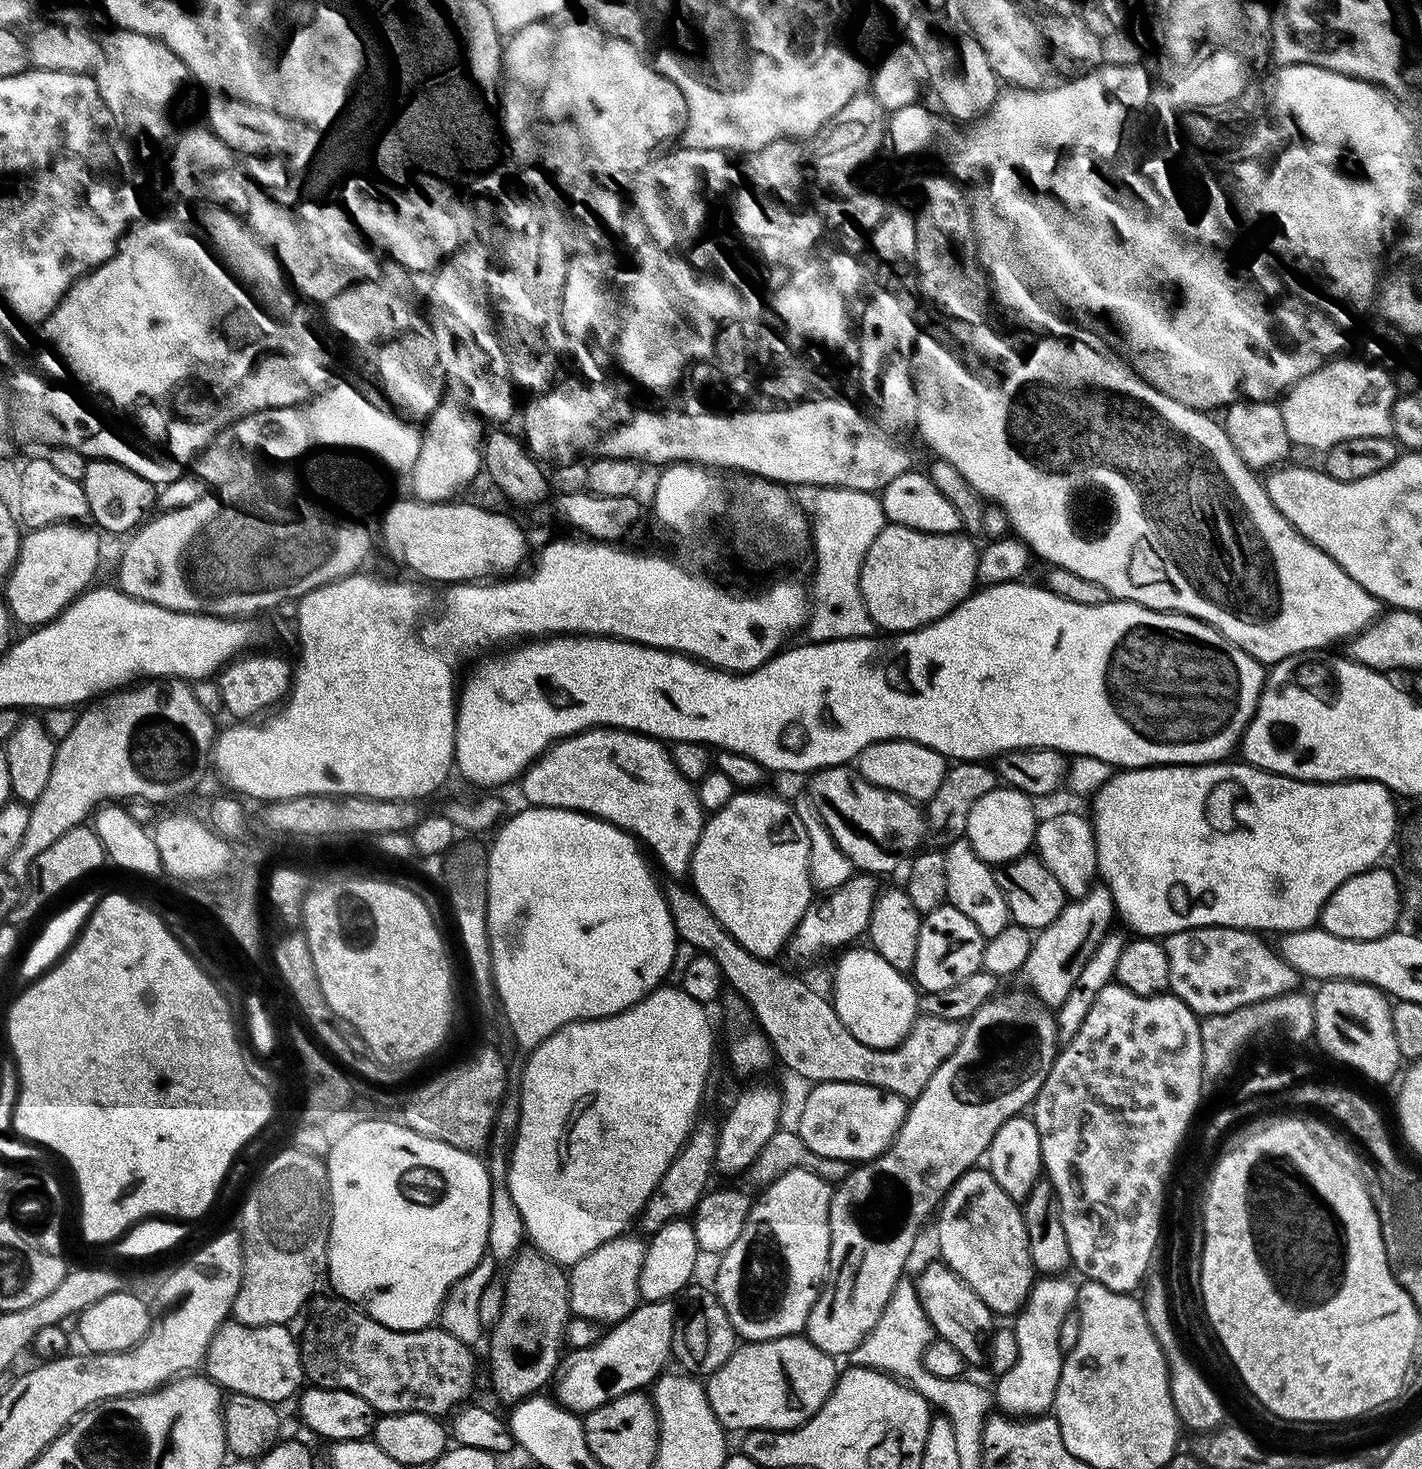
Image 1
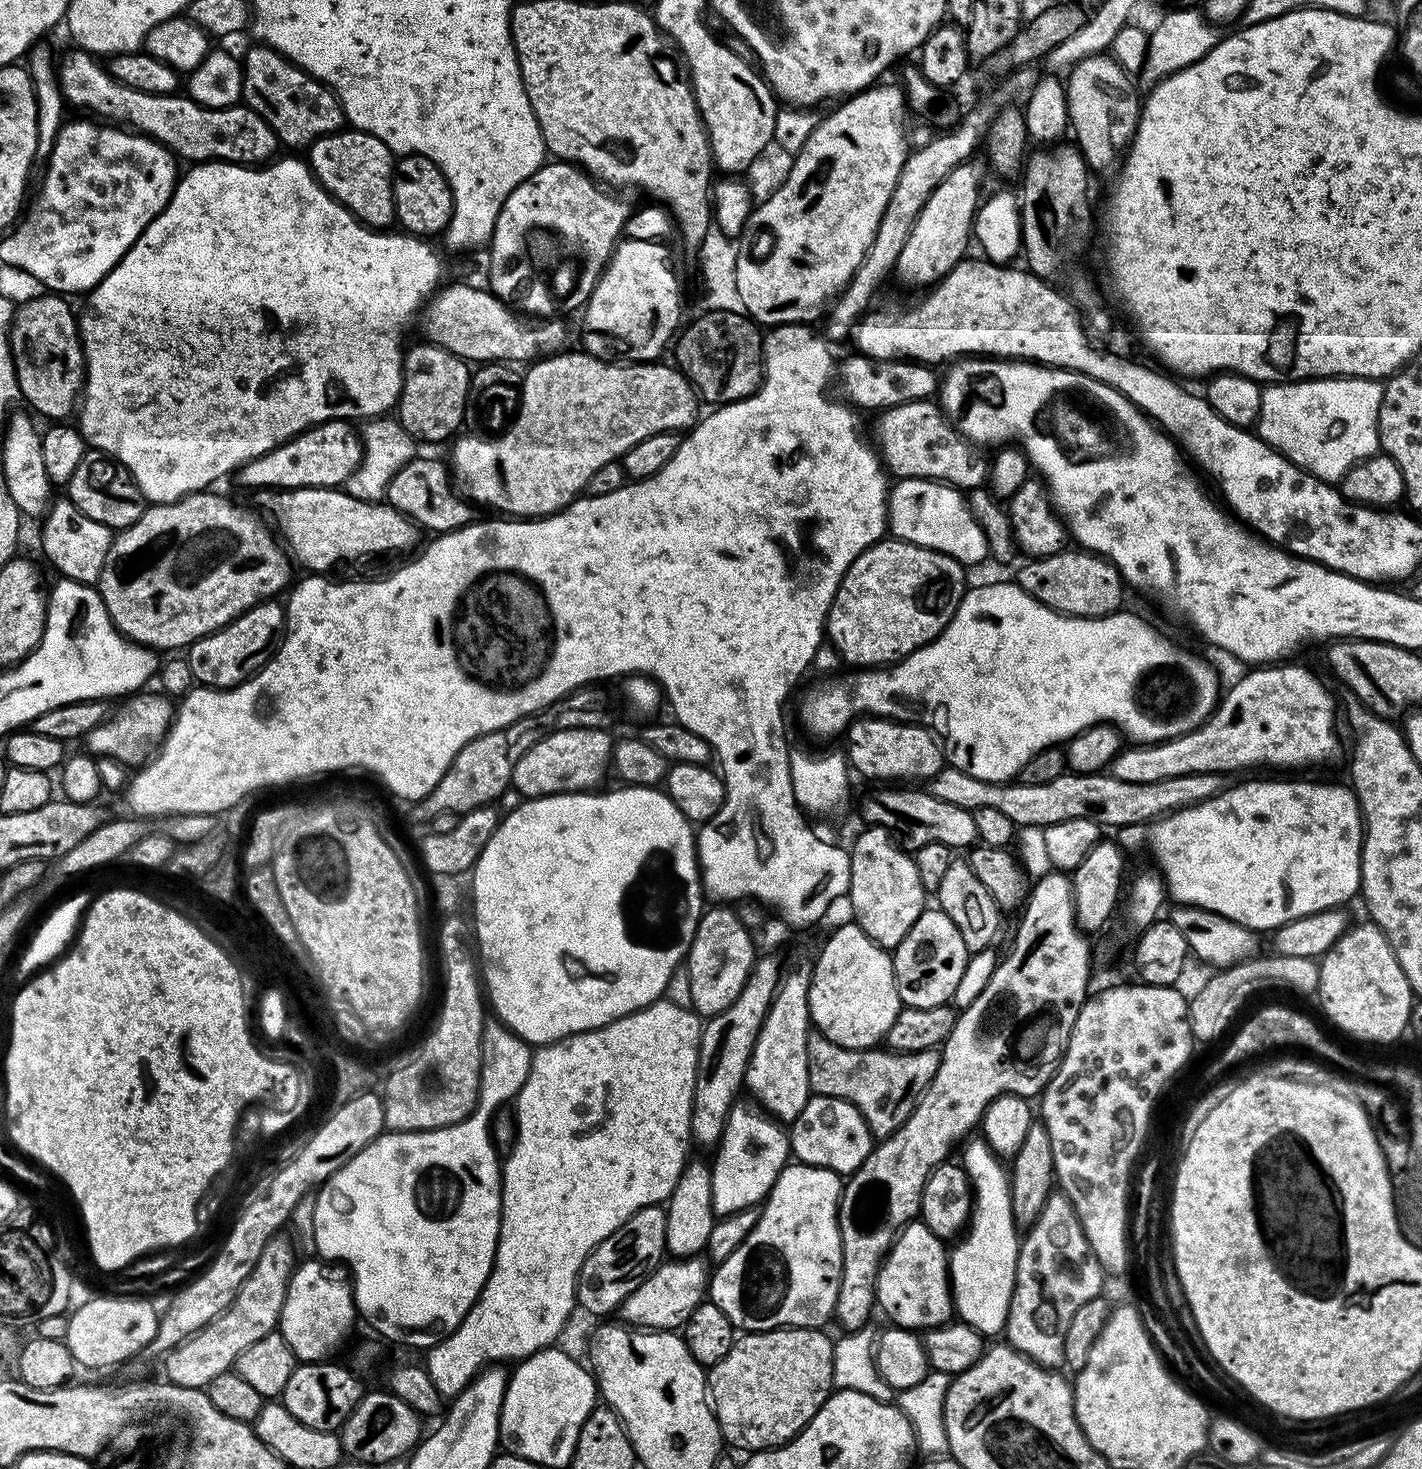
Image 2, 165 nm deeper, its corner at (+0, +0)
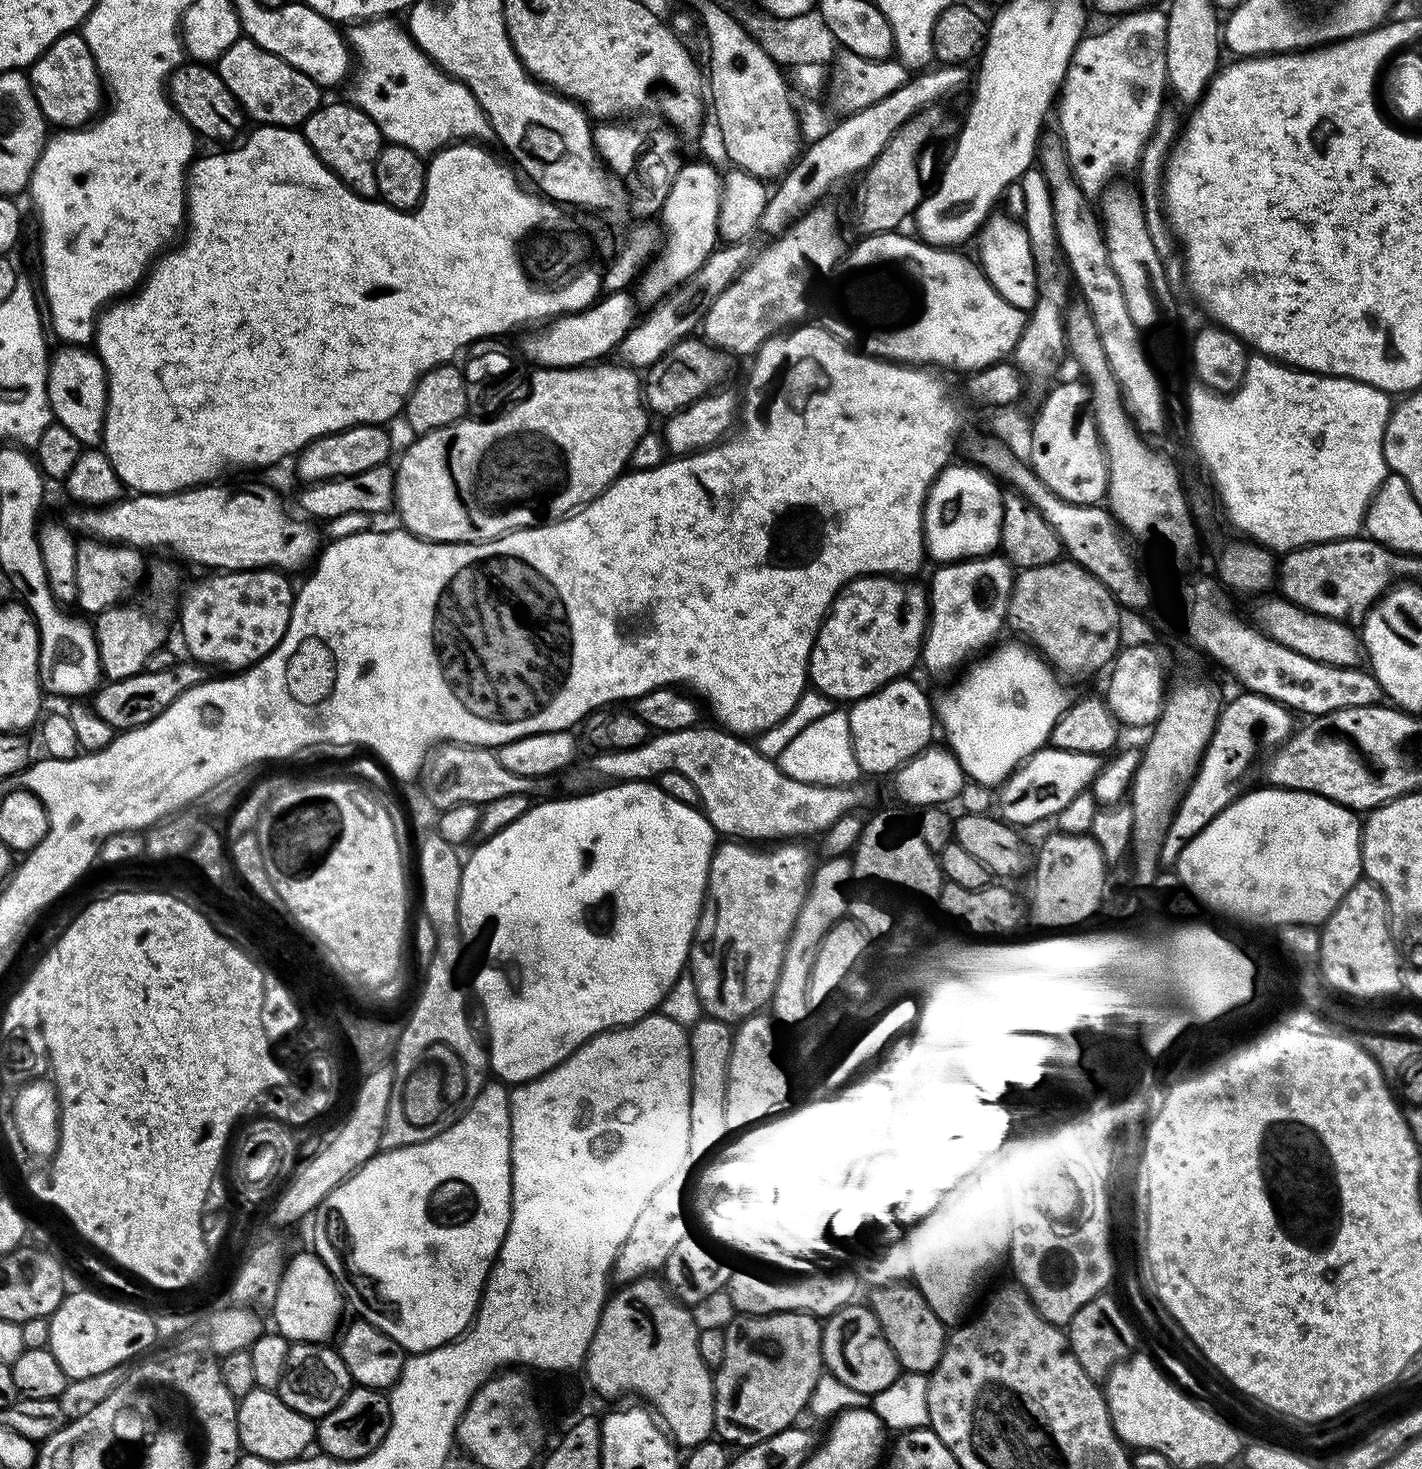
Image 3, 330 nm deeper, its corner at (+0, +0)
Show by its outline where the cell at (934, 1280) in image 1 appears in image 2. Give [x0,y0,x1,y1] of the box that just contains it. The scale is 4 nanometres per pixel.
[876,1222,954,1330]

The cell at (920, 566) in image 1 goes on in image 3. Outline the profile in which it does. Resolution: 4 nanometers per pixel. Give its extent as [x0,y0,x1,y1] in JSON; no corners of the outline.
[808,574,930,702]

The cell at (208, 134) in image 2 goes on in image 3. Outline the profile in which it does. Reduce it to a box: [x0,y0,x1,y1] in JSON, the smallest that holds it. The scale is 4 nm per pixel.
[30,34,102,129]

